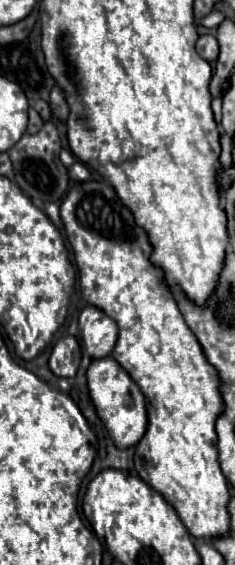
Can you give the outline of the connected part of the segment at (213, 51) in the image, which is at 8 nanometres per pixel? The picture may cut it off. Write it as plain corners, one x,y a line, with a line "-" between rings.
203,35
203,37
199,37
199,41
197,41
197,53
199,53
205,61
215,63
217,57
219,57
219,43
217,43
217,39
215,39
213,35

